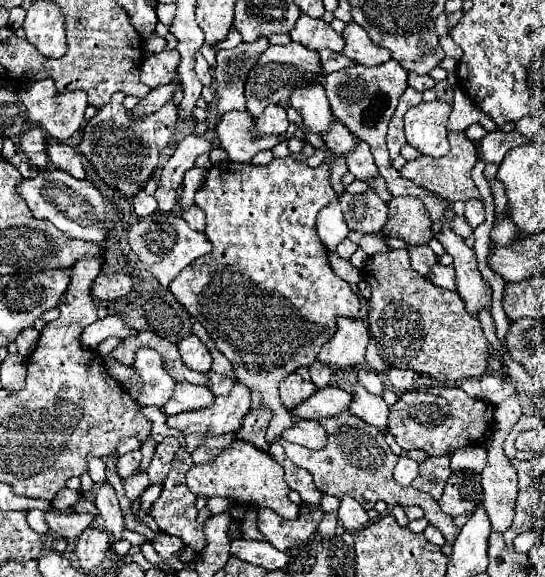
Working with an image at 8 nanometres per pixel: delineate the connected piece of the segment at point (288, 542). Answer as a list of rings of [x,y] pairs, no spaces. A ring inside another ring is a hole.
[[[309,503],[299,505],[299,517],[293,521],[279,517],[271,509],[259,509],[257,529],[275,549],[287,551],[299,543],[305,543],[317,531],[321,519],[323,519],[321,507],[313,507]]]

